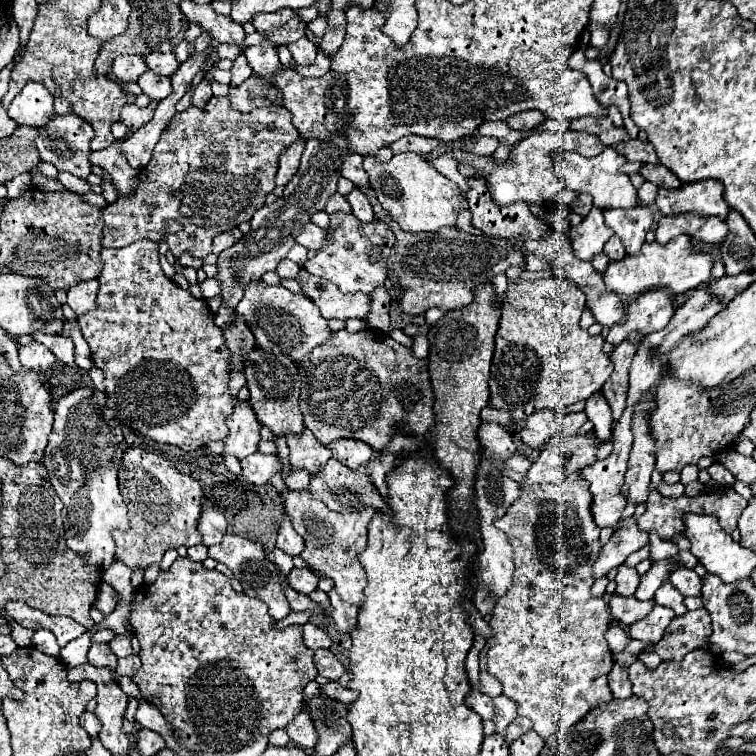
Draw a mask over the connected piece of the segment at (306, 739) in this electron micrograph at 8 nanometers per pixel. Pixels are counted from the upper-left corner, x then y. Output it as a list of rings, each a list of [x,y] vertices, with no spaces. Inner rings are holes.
[[[308,711],[298,713],[286,727],[288,737],[292,739],[292,743],[296,743],[302,749],[314,749],[314,745],[318,743],[318,733],[312,725],[312,719],[308,715]]]

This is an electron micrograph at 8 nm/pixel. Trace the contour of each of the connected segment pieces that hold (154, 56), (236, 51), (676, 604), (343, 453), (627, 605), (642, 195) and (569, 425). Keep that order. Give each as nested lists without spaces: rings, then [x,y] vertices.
[[[148,53],[148,55],[142,55],[142,57],[144,57],[148,69],[152,69],[158,75],[170,77],[178,67],[174,53]]]
[[[230,43],[230,45],[218,45],[216,53],[218,53],[220,59],[230,59],[230,61],[234,61],[238,55],[242,55],[242,49],[240,49],[238,45]]]
[[[664,581],[664,585],[656,591],[656,595],[654,595],[654,601],[658,603],[658,605],[664,605],[664,607],[670,607],[670,609],[674,609],[674,613],[676,615],[684,615],[688,609],[684,607],[684,603],[682,603],[682,593],[678,593],[678,589],[674,589],[674,585],[670,583],[670,581]]]
[[[334,439],[326,447],[332,451],[334,459],[338,459],[350,469],[358,469],[362,463],[368,463],[374,453],[370,445],[356,439]]]
[[[614,593],[608,607],[614,621],[624,625],[634,625],[636,621],[644,619],[650,613],[650,609],[654,607],[654,601],[638,601],[636,597],[624,597]]]
[[[644,183],[640,189],[638,189],[638,199],[642,201],[642,205],[654,205],[654,197],[656,197],[656,191],[658,187],[654,183]]]
[[[572,413],[572,415],[566,415],[566,417],[564,417],[564,433],[566,433],[566,435],[576,433],[586,421],[588,421],[586,413]]]

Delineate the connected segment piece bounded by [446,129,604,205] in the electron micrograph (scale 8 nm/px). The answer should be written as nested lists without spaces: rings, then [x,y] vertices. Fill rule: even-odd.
[[[536,131],[534,135],[522,139],[518,143],[518,147],[512,151],[512,155],[508,157],[506,163],[496,165],[496,161],[492,157],[478,157],[478,155],[470,155],[464,153],[462,149],[454,147],[450,143],[448,151],[456,161],[464,161],[470,163],[472,167],[476,167],[480,173],[478,177],[486,177],[490,181],[490,193],[494,197],[494,201],[498,201],[498,205],[510,205],[514,201],[526,201],[526,203],[538,203],[538,205],[548,205],[550,201],[556,199],[556,195],[564,189],[562,179],[556,179],[552,173],[552,161],[550,161],[550,151],[554,149],[566,149],[566,151],[576,151],[584,157],[594,157],[598,153],[604,151],[602,141],[598,141],[598,137],[584,133],[584,131],[564,131],[564,133],[550,133],[550,131]]]

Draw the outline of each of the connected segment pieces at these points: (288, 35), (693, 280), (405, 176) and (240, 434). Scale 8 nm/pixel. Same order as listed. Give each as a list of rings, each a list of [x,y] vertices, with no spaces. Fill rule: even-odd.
[[[278,9],[274,13],[258,13],[250,19],[260,35],[274,45],[288,45],[298,41],[306,29],[306,23],[292,9]]]
[[[680,235],[668,245],[644,243],[638,255],[628,255],[622,261],[608,261],[608,267],[604,271],[606,289],[618,295],[638,295],[652,287],[666,287],[674,295],[684,295],[688,291],[700,289],[700,285],[706,285],[710,281],[710,269],[712,269],[712,255],[716,251],[706,253],[700,245],[692,245],[690,237]]]
[[[394,153],[390,161],[378,161],[374,155],[364,157],[364,171],[370,177],[370,185],[384,209],[402,225],[408,233],[438,231],[440,227],[454,225],[458,213],[466,209],[466,197],[448,177],[440,175],[430,161],[416,153]]]
[[[238,401],[234,407],[234,413],[228,417],[228,437],[224,439],[226,449],[224,455],[236,455],[238,459],[244,459],[258,451],[260,441],[260,421],[254,415],[254,409],[248,401]]]

